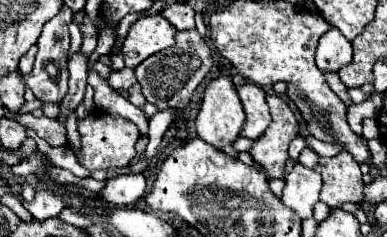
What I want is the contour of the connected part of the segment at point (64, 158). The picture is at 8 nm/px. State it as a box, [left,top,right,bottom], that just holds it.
[26,127,91,177]

